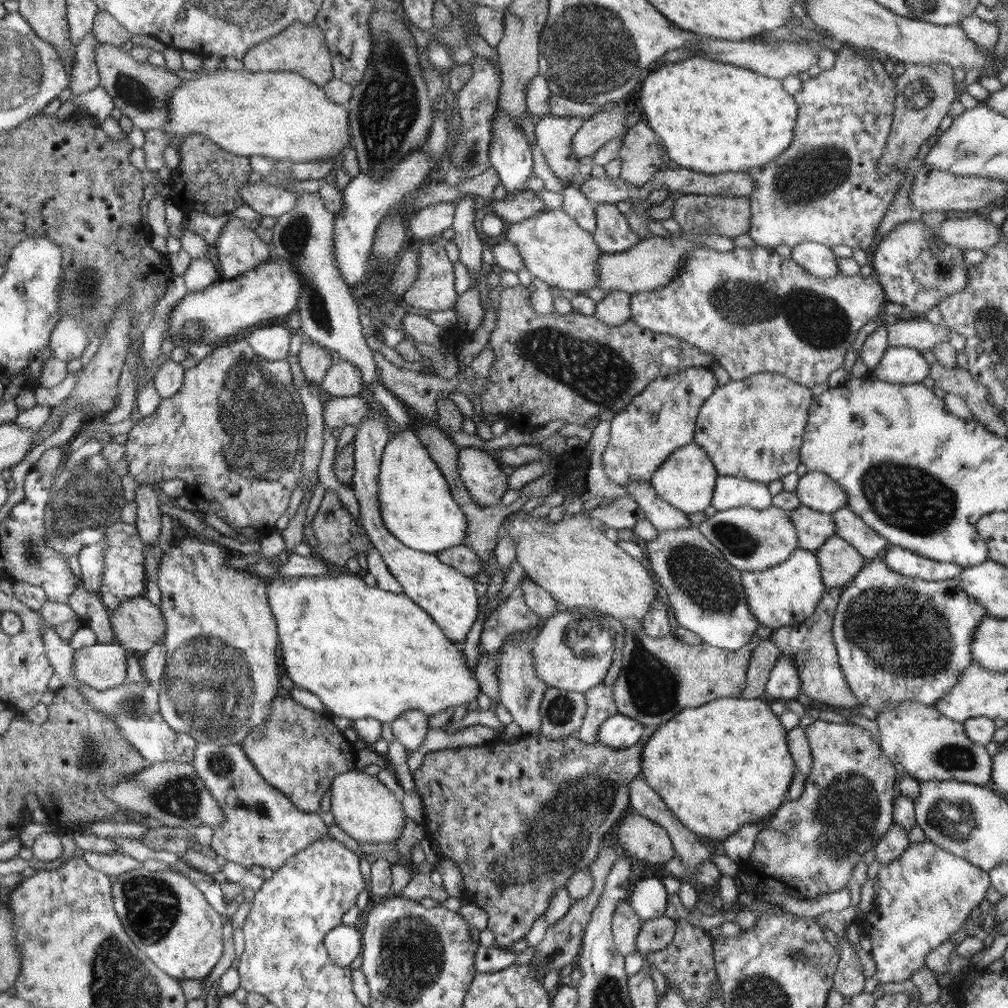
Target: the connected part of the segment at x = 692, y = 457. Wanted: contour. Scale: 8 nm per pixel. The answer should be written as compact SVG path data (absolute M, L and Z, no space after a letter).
M695 443L688 444L668 456L662 466L652 474L650 484L658 496L682 512L712 511L712 494L716 486L718 471L708 453Z

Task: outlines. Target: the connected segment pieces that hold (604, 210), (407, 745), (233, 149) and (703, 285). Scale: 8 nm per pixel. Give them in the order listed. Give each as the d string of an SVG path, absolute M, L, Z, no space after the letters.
M612 203L596 205L596 228L592 235L602 252L612 254L624 252L641 241L630 229L626 215Z
M408 710L400 714L392 724L392 733L395 739L406 750L418 750L424 744L424 738L429 730L428 719L420 710Z
M224 68L202 74L195 79L182 79L169 99L170 120L162 128L168 135L168 146L164 150L166 166L176 169L180 162L176 151L179 141L190 133L202 133L218 147L238 156L267 156L290 163L314 162L314 160L336 160L344 148L352 147L349 127L349 112L346 105L331 102L323 87L292 71L250 72Z
M756 245L751 248L735 247L732 251L721 252L705 247L698 248L698 250L692 252L692 256L686 260L680 276L674 278L670 284L660 286L656 290L633 293L631 296L631 319L638 327L652 333L658 332L674 336L679 340L684 340L687 344L692 344L692 347L700 349L701 352L706 352L706 354L712 356L715 363L728 371L731 381L746 380L748 377L762 372L775 373L812 389L816 384L828 383L832 372L843 367L845 354L855 342L860 328L868 322L882 317L883 304L886 302L882 285L878 282L875 275L869 277L864 277L861 274L846 276L846 274L841 272L836 274L834 278L816 278L816 276L812 276L810 272L804 270L802 266L798 266L794 260L781 257L772 248Z

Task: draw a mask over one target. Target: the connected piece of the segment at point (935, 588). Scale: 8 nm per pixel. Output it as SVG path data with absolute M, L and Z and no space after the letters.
M876 558L867 561L852 583L842 588L832 636L846 683L861 705L870 706L874 711L902 702L934 707L956 686L960 672L973 663L974 632L986 617L984 607L966 593L957 578L935 582L916 576L904 577L890 569L886 561Z

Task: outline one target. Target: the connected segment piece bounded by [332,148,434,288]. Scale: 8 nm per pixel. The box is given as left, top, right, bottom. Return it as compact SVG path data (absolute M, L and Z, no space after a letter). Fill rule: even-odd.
M420 148L420 150L414 150L408 156L404 156L396 164L396 168L388 176L384 176L382 180L374 180L372 176L360 171L343 188L344 205L335 214L332 252L334 252L336 268L350 288L358 286L362 280L367 280L370 277L369 259L379 222L400 199L404 199L412 190L419 189L429 180L432 163L434 162L428 156L428 152L424 148Z

